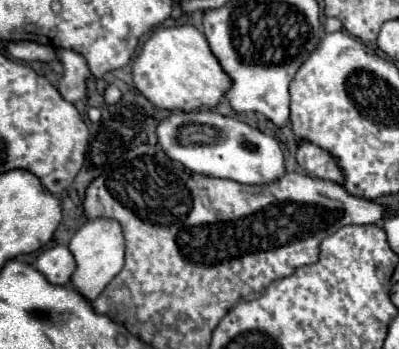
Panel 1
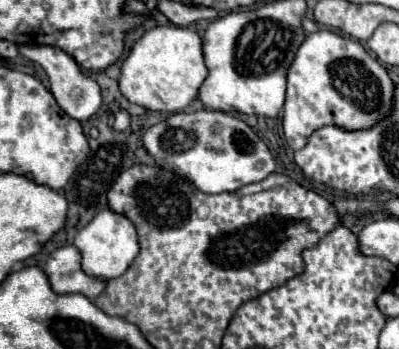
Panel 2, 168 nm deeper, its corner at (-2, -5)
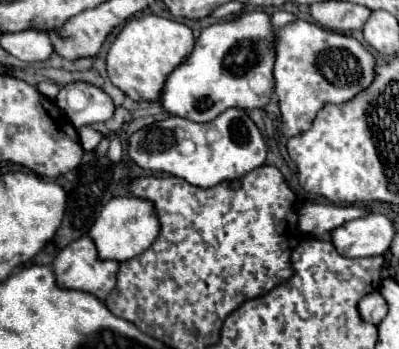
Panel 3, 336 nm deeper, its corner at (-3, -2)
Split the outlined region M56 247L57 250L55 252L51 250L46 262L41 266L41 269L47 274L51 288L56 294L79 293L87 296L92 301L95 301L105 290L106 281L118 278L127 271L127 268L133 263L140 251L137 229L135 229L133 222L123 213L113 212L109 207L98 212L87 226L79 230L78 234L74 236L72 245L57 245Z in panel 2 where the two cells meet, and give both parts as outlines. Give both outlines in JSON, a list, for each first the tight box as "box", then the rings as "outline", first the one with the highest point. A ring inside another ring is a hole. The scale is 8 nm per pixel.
[{"box":[73,207,140,281],"outline":[[[109,207],[98,212],[95,218],[74,236],[73,244],[81,252],[82,268],[88,276],[105,281],[124,274],[139,254],[140,245],[137,229],[123,213],[113,212]]]},{"box":[41,244,106,301],"outline":[[[74,244],[56,247],[41,266],[53,291],[56,294],[79,293],[95,301],[105,290],[106,281],[84,272],[81,252]]]}]

